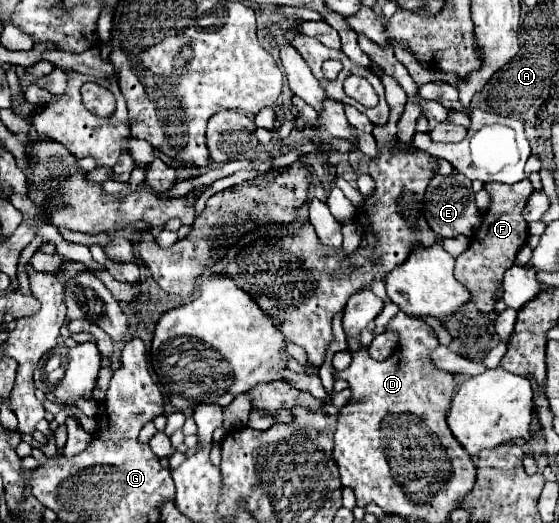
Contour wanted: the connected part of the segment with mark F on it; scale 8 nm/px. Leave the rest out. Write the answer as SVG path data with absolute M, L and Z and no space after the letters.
M528 179L514 185L484 183L484 189L490 193L490 207L486 209L482 225L476 231L470 247L460 257L456 257L456 279L466 289L470 289L476 307L488 315L494 311L494 303L502 299L504 273L514 265L518 249L528 241L528 223L524 219L524 207L534 189Z

